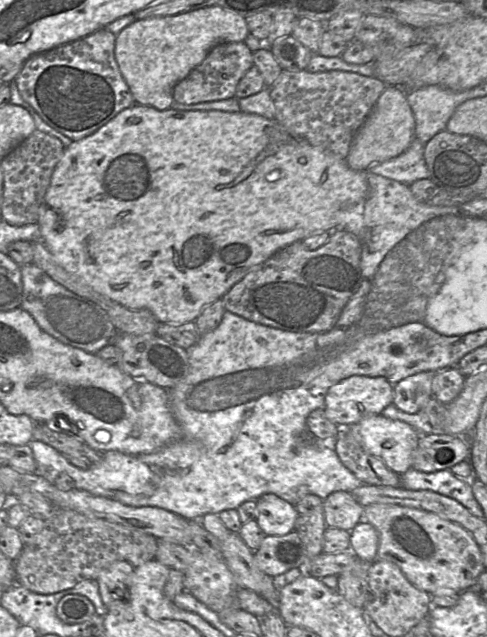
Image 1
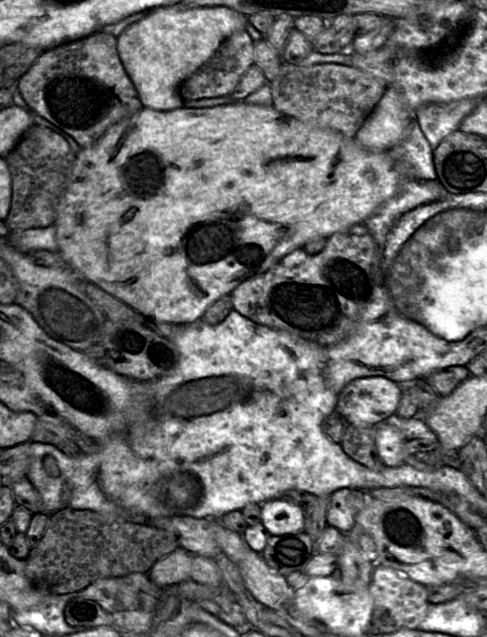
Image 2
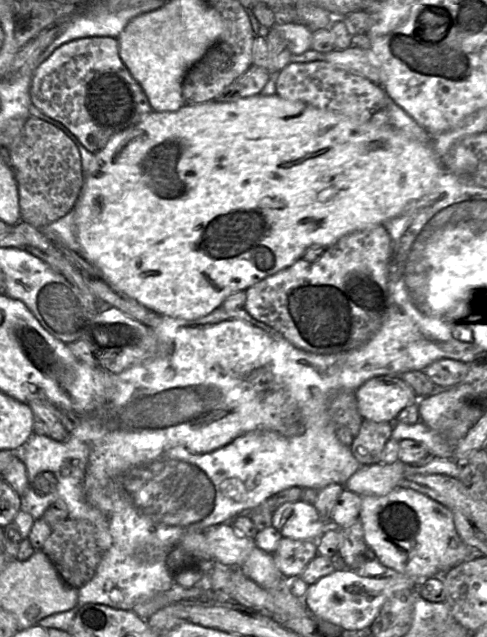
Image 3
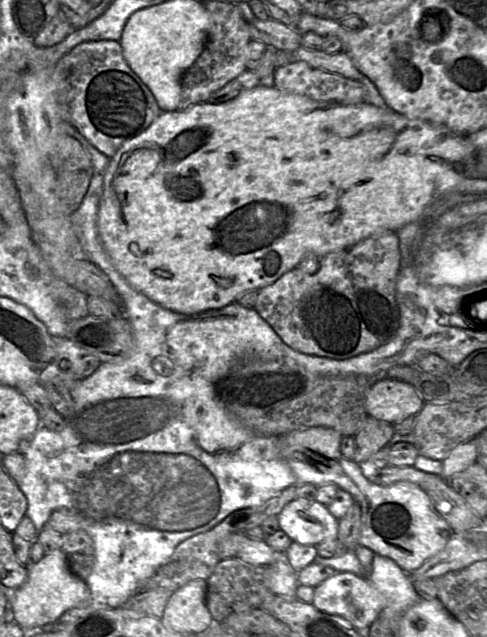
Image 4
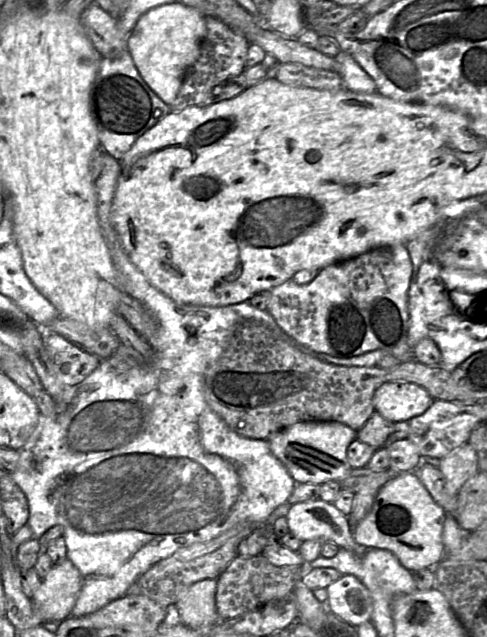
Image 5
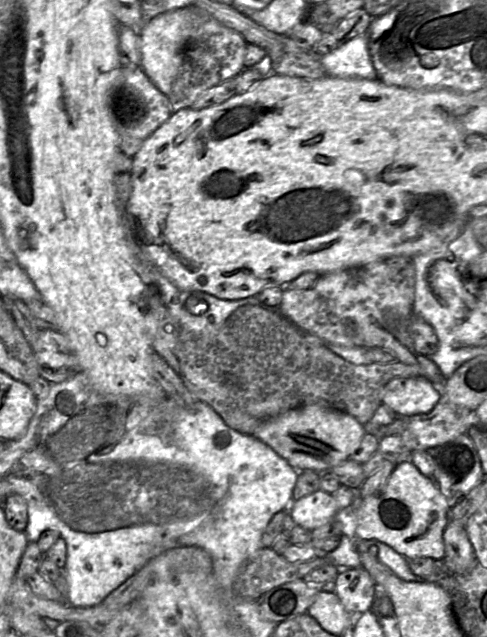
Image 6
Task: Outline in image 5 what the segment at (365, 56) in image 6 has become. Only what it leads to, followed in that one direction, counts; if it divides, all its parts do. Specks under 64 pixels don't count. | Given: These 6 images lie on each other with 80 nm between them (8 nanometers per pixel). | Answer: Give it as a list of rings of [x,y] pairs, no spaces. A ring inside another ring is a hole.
[[[341,50],[334,59],[336,61],[335,72],[342,77],[346,89],[366,94],[377,92],[373,79],[350,54]]]

